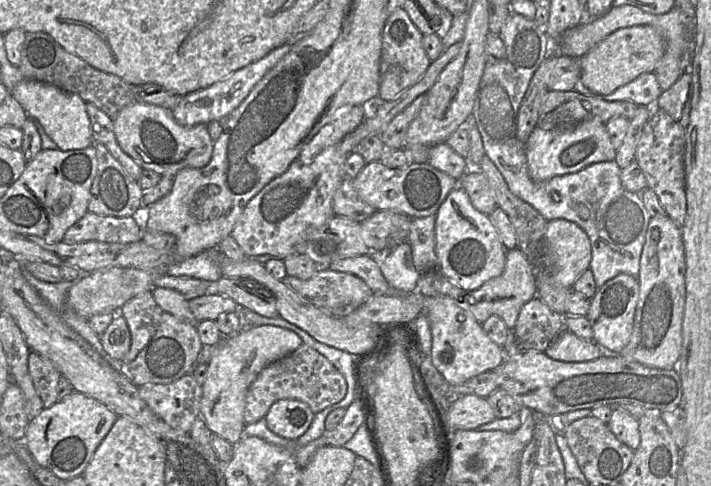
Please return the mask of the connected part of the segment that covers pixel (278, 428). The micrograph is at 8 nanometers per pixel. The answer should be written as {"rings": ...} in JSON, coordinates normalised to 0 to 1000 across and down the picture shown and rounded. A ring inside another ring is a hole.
{"rings":[[[395,821],[383,831],[373,864],[376,879],[388,895],[416,905],[436,879],[442,850],[436,837],[416,821]]]}

